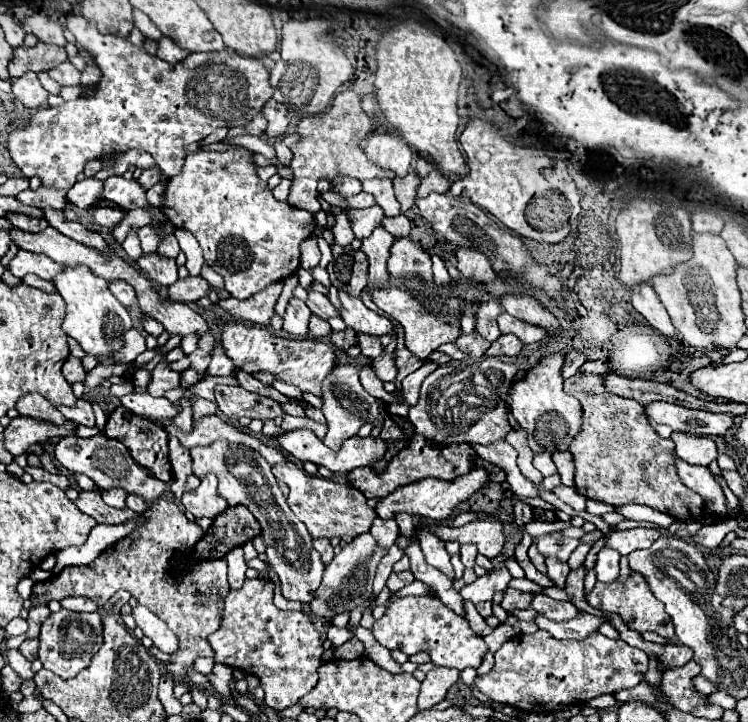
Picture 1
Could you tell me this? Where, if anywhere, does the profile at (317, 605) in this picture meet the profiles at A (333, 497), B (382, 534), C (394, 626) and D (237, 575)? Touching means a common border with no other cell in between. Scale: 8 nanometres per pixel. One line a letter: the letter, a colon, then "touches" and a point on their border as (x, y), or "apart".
A: touches (360, 534)
B: touches (376, 543)
C: apart
D: apart

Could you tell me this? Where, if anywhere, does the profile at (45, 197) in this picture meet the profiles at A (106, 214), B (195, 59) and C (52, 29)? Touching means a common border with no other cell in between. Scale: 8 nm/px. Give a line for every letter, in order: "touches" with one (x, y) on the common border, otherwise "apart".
A: apart
B: touches (54, 188)
C: apart

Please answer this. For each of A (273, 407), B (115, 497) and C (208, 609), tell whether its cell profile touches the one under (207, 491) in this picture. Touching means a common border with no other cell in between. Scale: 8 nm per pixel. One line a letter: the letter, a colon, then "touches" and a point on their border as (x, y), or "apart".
A: apart
B: apart
C: touches (181, 505)

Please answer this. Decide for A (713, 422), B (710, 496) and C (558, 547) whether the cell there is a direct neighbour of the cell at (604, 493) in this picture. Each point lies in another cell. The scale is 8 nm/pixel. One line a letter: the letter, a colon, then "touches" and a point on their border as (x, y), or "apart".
A: touches (646, 416)
B: touches (688, 486)
C: apart

